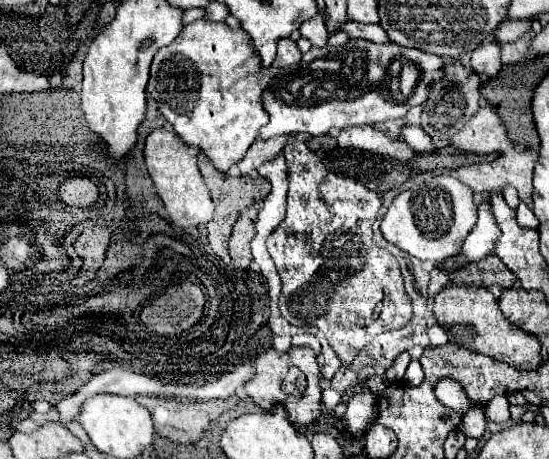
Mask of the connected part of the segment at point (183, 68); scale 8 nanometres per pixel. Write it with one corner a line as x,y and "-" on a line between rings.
195,20
193,24
185,26
181,34
165,48
161,48
151,64
151,78
147,84
147,94
157,102
159,112
167,118
167,122
173,126
177,136
191,146
197,146
211,162
213,166
227,174
233,164
237,164
249,146
255,142
259,128
269,122
267,112
261,108
261,92
273,78
273,74
279,68
293,66
301,62
303,54
297,48
297,42
291,38
283,38
279,42
277,58
271,68
261,70
259,62
255,62
253,44
249,36
243,30
233,30
225,22
209,22
209,20

